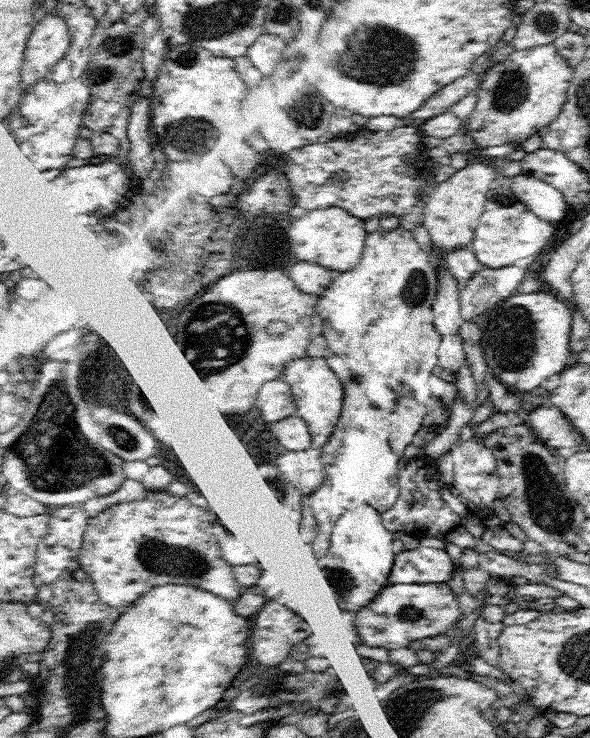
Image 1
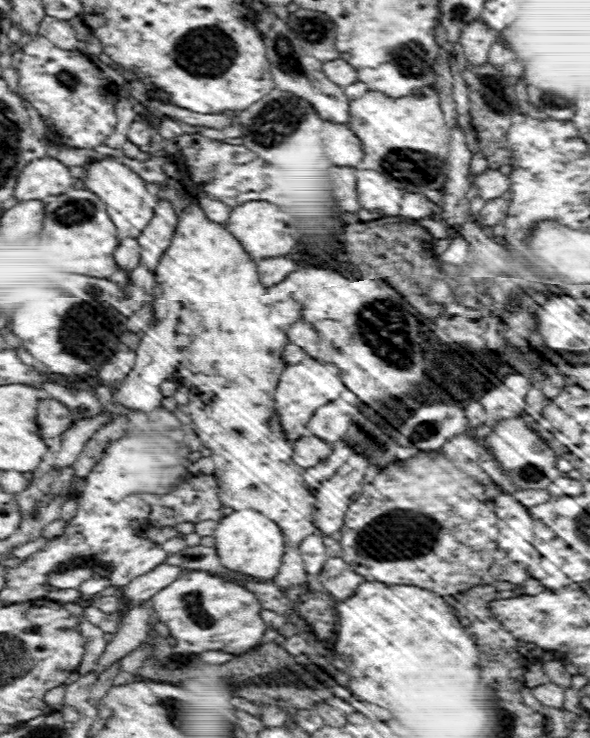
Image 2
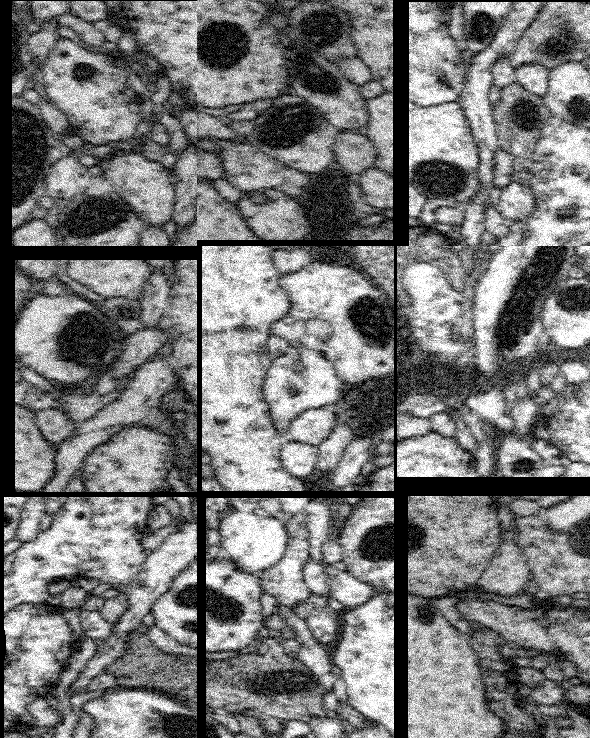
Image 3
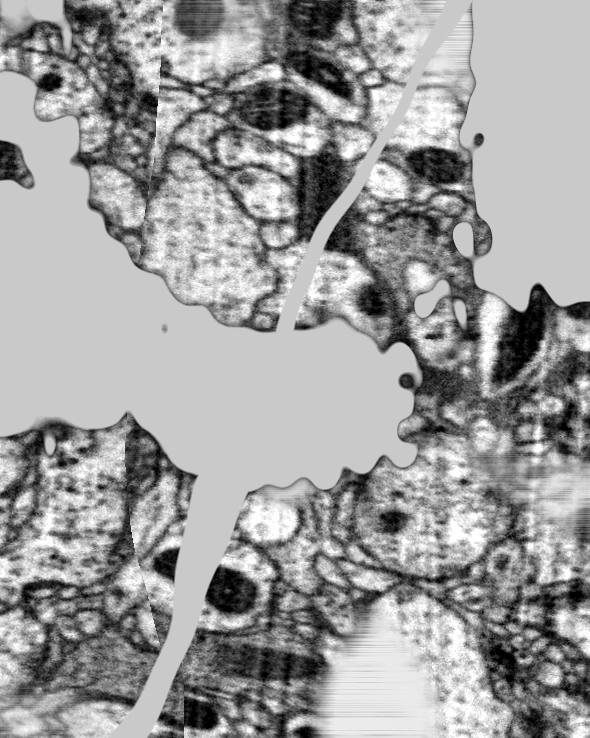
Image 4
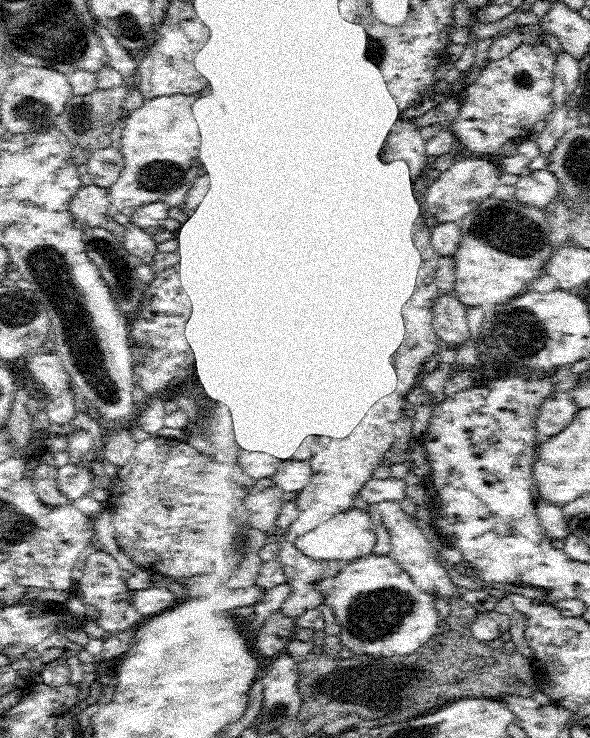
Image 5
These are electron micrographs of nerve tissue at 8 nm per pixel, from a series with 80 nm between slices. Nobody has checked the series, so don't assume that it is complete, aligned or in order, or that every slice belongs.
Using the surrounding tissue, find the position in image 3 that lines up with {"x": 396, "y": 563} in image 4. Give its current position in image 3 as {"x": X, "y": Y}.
{"x": 386, "y": 580}

